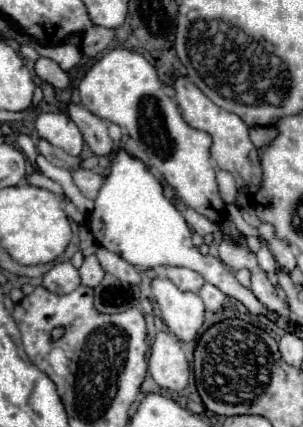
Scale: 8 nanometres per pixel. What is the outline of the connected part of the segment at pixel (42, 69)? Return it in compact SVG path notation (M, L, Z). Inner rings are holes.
M38 58L34 62L34 72L40 80L48 82L50 86L54 88L60 88L60 90L66 90L68 84L70 84L70 76L66 70L62 70L54 60L50 58Z

